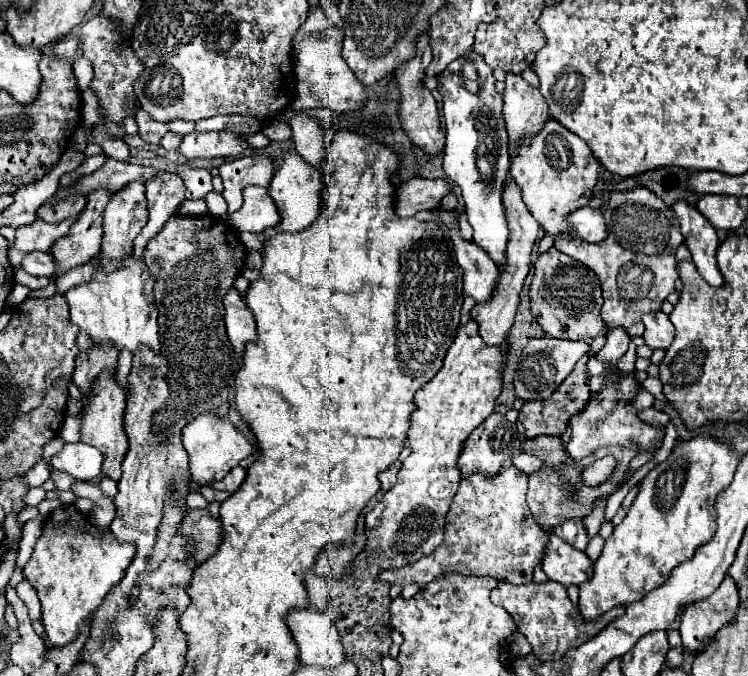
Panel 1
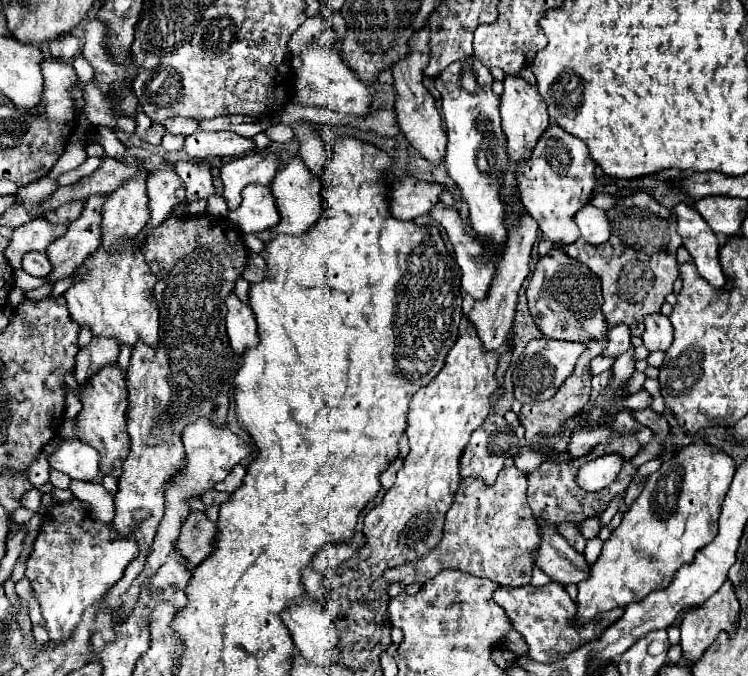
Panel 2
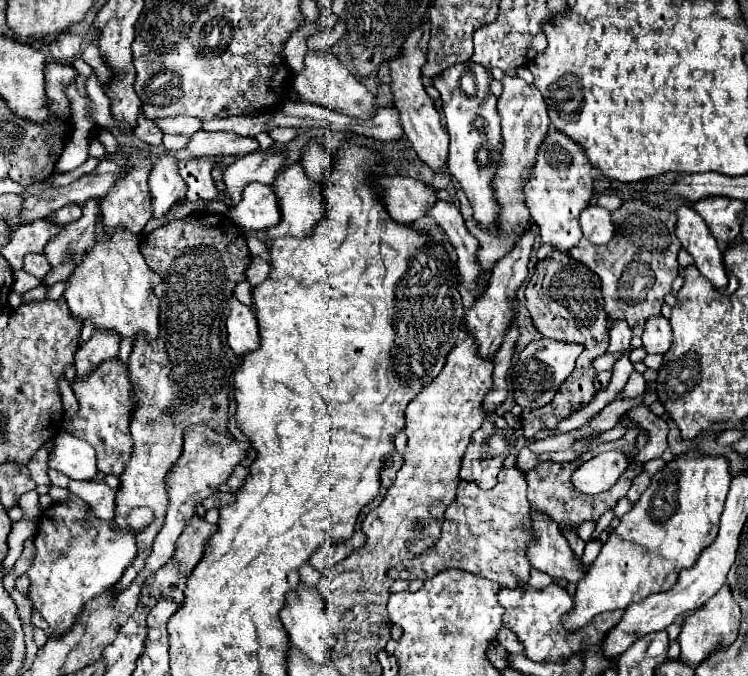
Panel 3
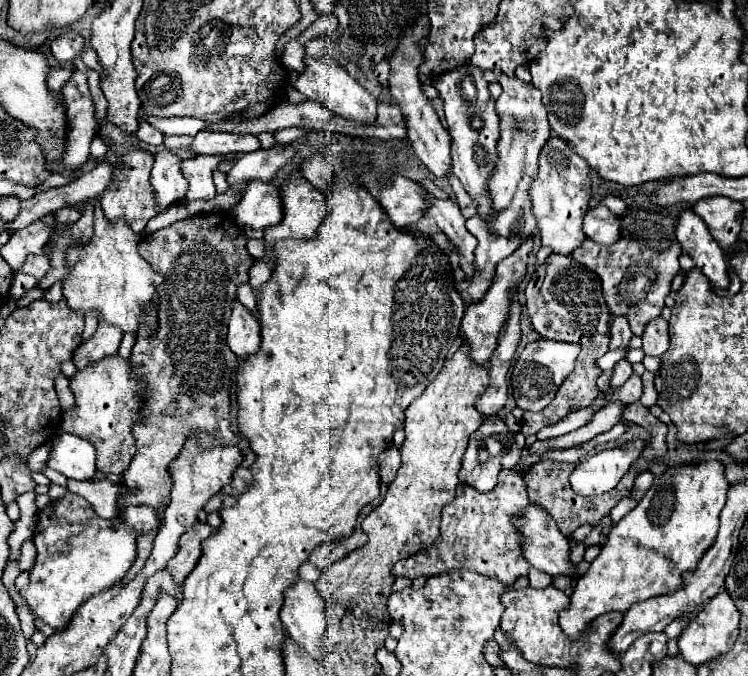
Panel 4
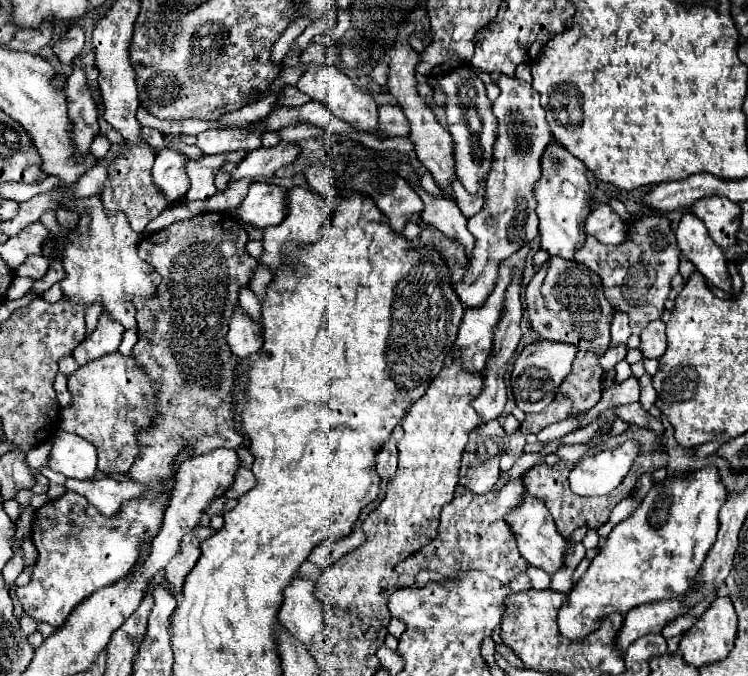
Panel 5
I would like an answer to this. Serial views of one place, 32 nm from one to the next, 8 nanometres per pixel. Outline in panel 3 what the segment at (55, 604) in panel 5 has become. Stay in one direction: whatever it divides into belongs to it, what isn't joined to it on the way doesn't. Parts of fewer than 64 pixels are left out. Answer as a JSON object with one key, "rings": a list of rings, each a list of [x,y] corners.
{"rings":[[[70,494],[62,502],[52,502],[42,510],[34,538],[36,556],[26,572],[30,578],[28,600],[48,626],[54,628],[54,636],[70,630],[80,610],[90,600],[118,584],[124,570],[136,558],[134,536],[140,528],[152,524],[152,520],[154,512],[150,508],[136,508],[130,510],[128,516],[128,526],[132,530],[120,530],[114,520],[106,522],[96,518],[90,506],[76,494]]]}

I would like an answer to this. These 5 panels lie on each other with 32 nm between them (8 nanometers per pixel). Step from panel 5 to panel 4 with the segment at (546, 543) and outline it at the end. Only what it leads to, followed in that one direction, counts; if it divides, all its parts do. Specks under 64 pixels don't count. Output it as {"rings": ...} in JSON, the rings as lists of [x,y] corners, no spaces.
{"rings":[[[530,502],[518,514],[518,518],[514,520],[514,526],[522,536],[522,554],[530,562],[530,566],[534,566],[534,568],[538,568],[538,570],[542,570],[550,576],[556,576],[556,574],[562,574],[562,572],[570,572],[574,576],[576,566],[568,560],[568,556],[570,556],[568,538],[558,530],[554,518],[540,504]]]}

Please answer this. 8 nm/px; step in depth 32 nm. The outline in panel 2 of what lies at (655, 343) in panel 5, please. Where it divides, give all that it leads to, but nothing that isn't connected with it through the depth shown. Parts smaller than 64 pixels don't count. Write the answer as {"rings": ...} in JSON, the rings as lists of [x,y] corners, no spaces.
{"rings":[[[652,314],[650,318],[646,318],[646,330],[642,334],[642,340],[644,340],[644,346],[650,350],[650,352],[666,352],[672,344],[672,326],[670,326],[670,320],[664,316],[664,314]]]}

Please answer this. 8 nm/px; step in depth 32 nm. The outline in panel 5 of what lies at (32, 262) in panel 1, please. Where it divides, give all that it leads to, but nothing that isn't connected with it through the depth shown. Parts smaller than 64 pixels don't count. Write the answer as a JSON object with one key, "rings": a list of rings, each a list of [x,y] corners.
{"rings":[[[30,256],[30,258],[26,258],[24,264],[20,264],[14,270],[14,274],[38,280],[38,278],[42,278],[46,274],[46,270],[48,270],[48,260],[44,256]]]}

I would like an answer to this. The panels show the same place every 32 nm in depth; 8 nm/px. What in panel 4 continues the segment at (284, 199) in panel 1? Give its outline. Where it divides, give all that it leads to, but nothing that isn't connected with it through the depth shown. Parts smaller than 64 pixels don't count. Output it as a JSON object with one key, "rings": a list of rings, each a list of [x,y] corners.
{"rings":[[[300,170],[292,172],[290,180],[284,186],[280,186],[280,194],[282,194],[282,204],[284,204],[284,218],[278,226],[264,230],[264,248],[266,248],[264,258],[266,258],[266,262],[274,262],[274,246],[278,240],[284,240],[284,238],[314,240],[318,236],[320,224],[326,220],[326,216],[330,212],[330,204],[326,202],[324,194],[318,192],[308,180],[304,180]]]}

